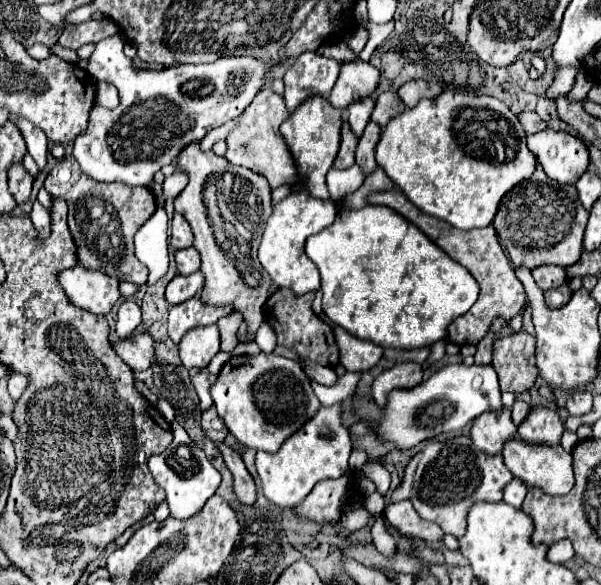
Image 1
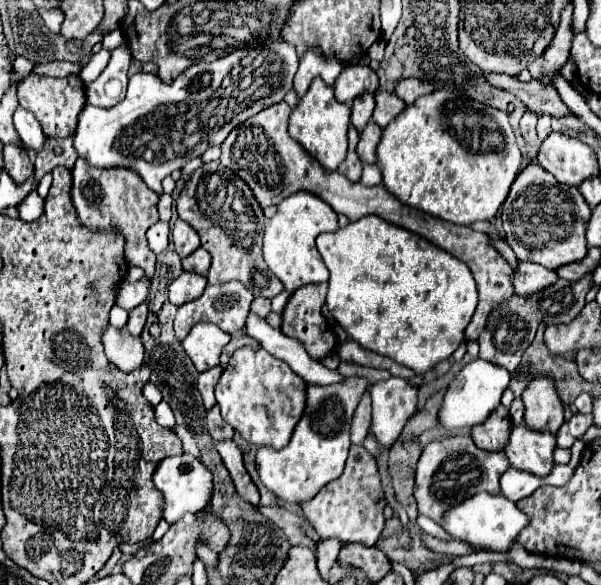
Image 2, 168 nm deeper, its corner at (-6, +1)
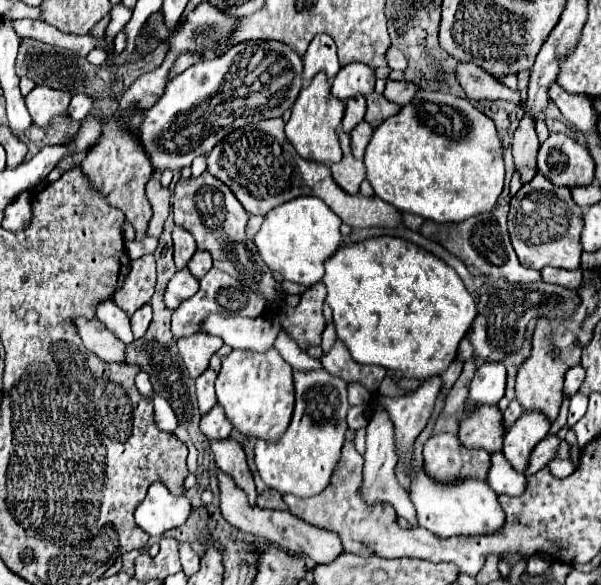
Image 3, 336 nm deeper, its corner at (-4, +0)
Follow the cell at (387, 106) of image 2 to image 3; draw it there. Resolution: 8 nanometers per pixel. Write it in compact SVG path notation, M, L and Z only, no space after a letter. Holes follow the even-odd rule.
M378 93L366 95L366 103L368 103L368 109L366 109L364 121L368 121L372 127L380 125L388 117L396 115L396 111L400 111L400 105L394 105L392 101L384 99L384 95L378 95Z

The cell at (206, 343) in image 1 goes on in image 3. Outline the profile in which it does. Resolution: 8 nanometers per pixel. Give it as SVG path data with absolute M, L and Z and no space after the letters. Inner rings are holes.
M194 333L190 337L182 337L178 339L178 351L180 357L190 373L192 379L200 377L206 369L208 369L208 361L210 357L224 345L224 341L220 337L210 337L204 333Z

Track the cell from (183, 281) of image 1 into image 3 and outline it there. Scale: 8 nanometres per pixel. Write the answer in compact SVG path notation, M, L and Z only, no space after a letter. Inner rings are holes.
M184 267L182 271L176 271L176 275L168 281L164 293L164 305L168 309L176 309L184 299L190 299L196 291L198 291L198 279L192 277L192 273Z

